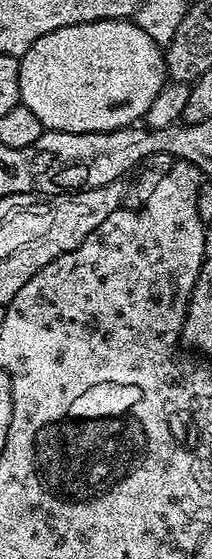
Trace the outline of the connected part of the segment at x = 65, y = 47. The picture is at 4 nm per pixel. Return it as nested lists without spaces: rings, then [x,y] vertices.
[[[131,19],[62,26],[50,34],[42,34],[19,61],[20,103],[26,105],[49,132],[109,132],[135,125],[145,119],[151,103],[166,83],[161,45],[154,43]]]

